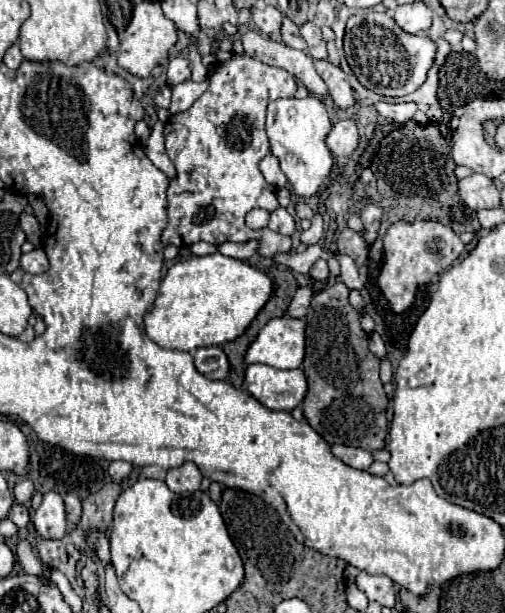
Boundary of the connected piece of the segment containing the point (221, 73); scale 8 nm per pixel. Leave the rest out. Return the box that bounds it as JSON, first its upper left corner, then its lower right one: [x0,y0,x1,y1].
[161,54,297,258]

